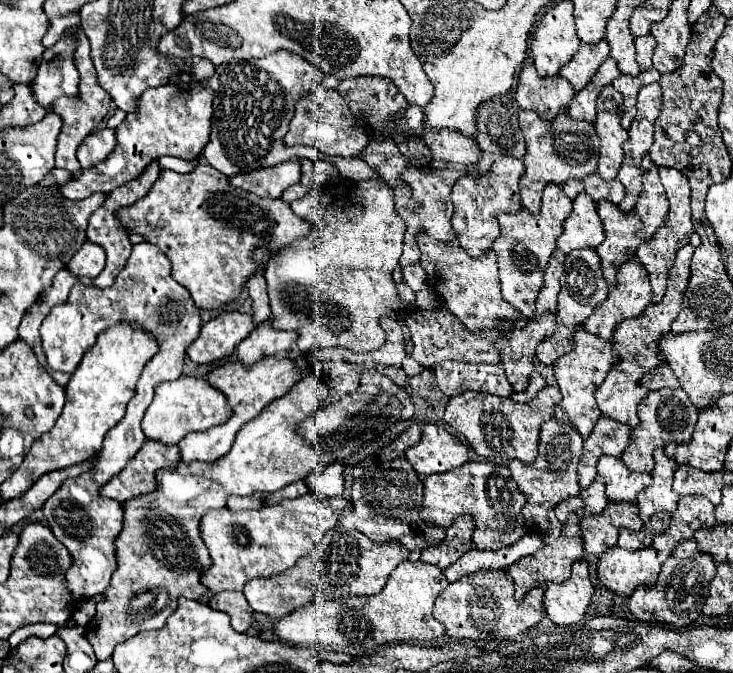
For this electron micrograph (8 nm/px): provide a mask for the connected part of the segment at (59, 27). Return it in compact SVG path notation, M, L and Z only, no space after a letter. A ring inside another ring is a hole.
M66 14L66 16L56 16L50 24L50 30L48 34L44 36L44 46L54 46L62 34L66 32L66 28L72 28L72 26L78 26L80 24L80 16L78 14Z

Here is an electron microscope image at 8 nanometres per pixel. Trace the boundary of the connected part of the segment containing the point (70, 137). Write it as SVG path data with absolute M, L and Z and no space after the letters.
M78 36L78 50L76 50L76 68L80 72L80 94L78 98L58 98L54 101L54 112L62 116L62 132L58 136L58 150L56 150L56 168L70 170L74 174L80 174L80 162L76 158L76 150L80 142L96 130L96 126L106 118L110 110L110 96L102 90L96 78L96 70L90 58L90 48L88 48L88 38Z

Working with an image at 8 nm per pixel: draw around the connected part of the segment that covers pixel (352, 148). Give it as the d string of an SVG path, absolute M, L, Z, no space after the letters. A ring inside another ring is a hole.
M318 86L308 96L300 98L296 104L296 114L290 122L290 130L284 136L286 146L304 144L312 146L328 156L358 156L368 146L368 134L362 128L362 124L350 114L344 98L336 90L326 90Z

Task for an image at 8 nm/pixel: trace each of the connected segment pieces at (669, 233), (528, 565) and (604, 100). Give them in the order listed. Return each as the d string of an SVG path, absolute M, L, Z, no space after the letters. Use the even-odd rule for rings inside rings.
M660 168L660 180L662 180L662 186L666 190L666 198L670 200L670 214L664 220L664 224L658 228L658 232L648 242L644 242L638 248L638 252L636 252L640 264L648 272L648 278L650 278L650 284L652 284L652 292L654 292L654 298L652 298L654 304L664 298L666 282L668 282L668 270L670 270L670 266L674 262L674 254L682 246L688 244L688 238L694 232L692 220L690 220L692 218L692 214L690 214L690 186L686 182L686 176L682 176L676 168Z
M570 513L567 521L563 524L562 534L560 538L556 538L552 544L542 546L538 552L534 552L532 556L526 556L518 562L514 562L508 572L514 578L514 586L516 586L516 596L518 600L522 600L526 596L528 590L544 586L548 582L564 582L570 578L570 570L572 564L584 558L584 546L582 546L582 538L580 535L580 518L575 513Z
M606 86L598 96L598 118L594 122L594 128L600 136L598 174L604 180L616 178L618 166L624 158L622 144L628 140L628 132L620 126L622 108L622 94L612 86Z

